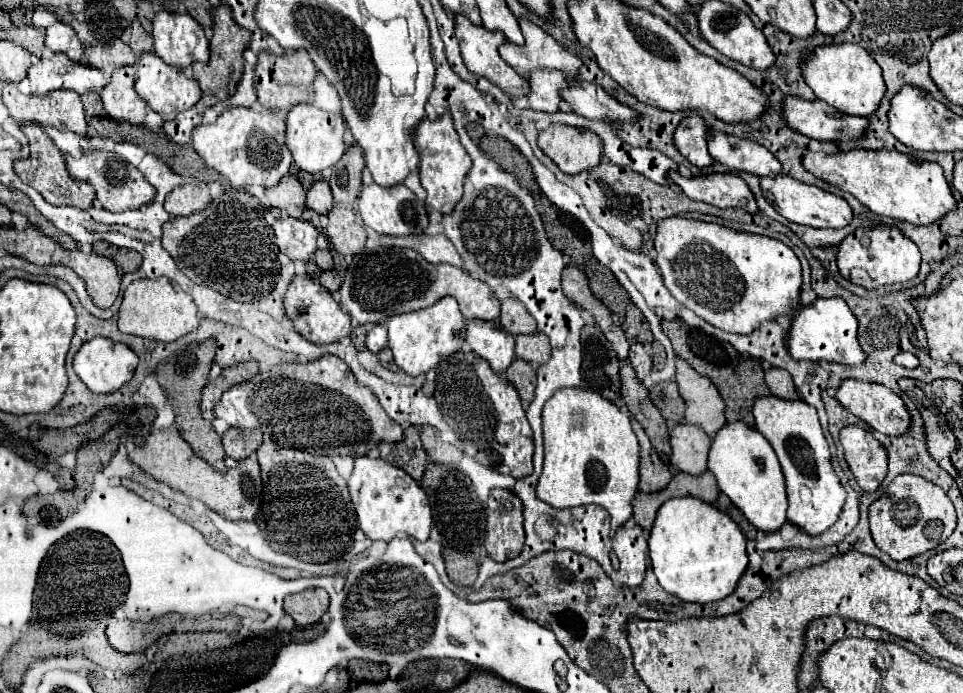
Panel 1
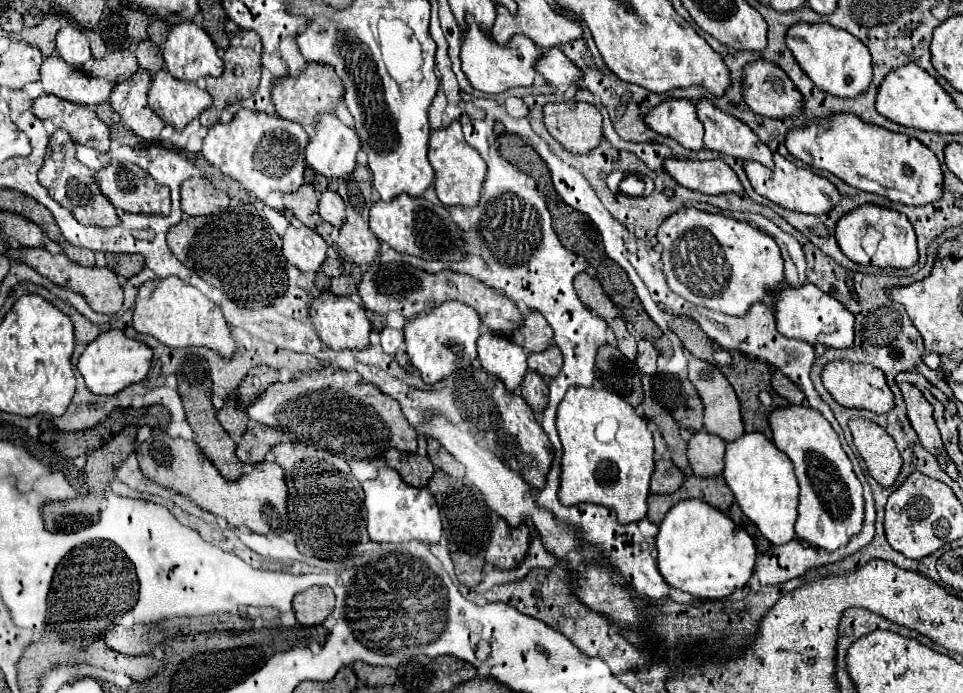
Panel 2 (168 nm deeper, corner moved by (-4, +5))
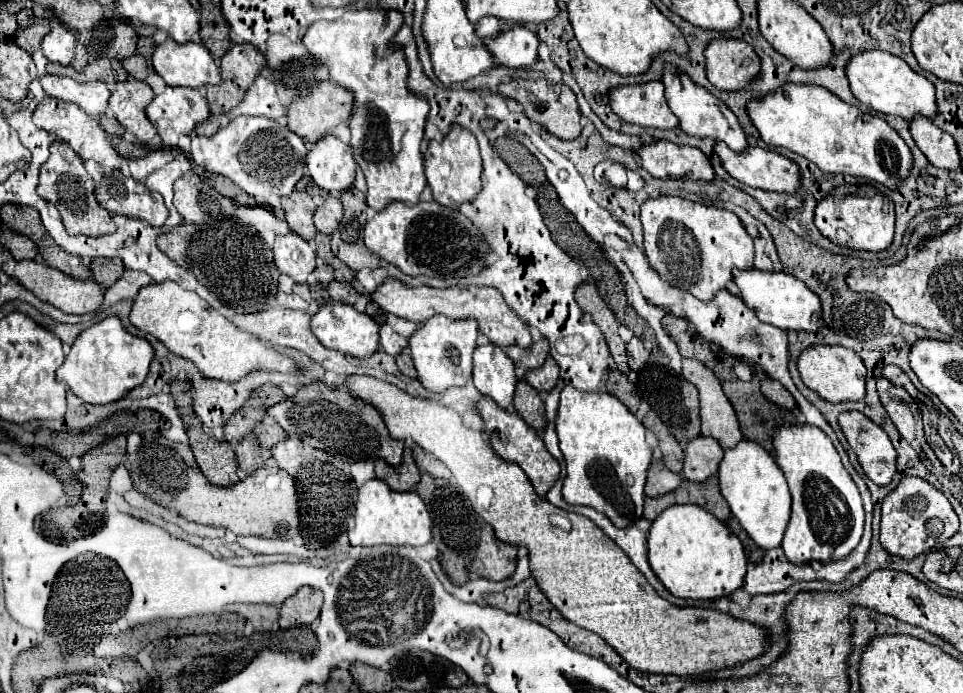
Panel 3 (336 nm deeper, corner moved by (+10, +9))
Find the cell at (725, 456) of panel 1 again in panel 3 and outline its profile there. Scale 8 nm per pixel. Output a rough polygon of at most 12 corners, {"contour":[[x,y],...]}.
{"contour":[[724,451],[720,491],[764,551],[780,547],[792,497],[772,455]]}

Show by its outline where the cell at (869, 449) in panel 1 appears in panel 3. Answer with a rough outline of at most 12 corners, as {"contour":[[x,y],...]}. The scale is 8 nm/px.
{"contour":[[860,411],[838,423],[864,473],[888,485],[896,449],[886,431]]}

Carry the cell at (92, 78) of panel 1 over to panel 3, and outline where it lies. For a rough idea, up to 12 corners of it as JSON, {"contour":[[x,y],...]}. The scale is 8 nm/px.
{"contour":[[42,75],[50,97],[76,103],[96,121],[110,91],[102,81],[78,83]]}

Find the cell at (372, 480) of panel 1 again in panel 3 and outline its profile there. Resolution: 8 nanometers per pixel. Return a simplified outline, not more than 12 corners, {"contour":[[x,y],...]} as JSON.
{"contour":[[372,479],[358,489],[350,545],[432,539],[422,499]]}

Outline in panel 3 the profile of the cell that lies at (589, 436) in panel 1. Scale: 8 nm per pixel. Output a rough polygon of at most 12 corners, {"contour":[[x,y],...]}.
{"contour":[[564,387],[566,503],[642,519],[652,449],[610,393]]}

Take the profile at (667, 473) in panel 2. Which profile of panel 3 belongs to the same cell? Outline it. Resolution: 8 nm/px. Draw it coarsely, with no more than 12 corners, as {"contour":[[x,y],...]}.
{"contour":[[662,461],[648,471],[646,495],[658,497],[678,489],[682,477]]}

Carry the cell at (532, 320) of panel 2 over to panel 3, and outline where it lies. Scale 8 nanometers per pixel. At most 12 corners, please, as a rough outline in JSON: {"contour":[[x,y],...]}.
{"contour":[[546,339],[530,349],[508,347],[506,355],[514,361],[518,379],[544,365],[548,357]]}

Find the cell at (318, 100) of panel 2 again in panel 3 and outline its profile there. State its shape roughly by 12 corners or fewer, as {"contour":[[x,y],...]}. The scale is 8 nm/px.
{"contour":[[328,81],[290,105],[288,129],[318,143],[350,119],[354,95]]}

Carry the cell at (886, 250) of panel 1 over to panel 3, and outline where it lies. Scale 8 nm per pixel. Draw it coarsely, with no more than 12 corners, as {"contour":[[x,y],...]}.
{"contour":[[834,187],[814,225],[848,249],[884,251],[894,203],[876,187]]}

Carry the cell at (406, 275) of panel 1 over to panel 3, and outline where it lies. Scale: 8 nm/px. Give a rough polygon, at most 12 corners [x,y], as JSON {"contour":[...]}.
{"contour":[[380,285],[388,315],[476,319],[498,347],[530,347],[526,323],[490,287]]}

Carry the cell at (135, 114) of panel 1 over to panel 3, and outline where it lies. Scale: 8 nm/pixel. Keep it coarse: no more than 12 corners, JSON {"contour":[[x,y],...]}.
{"contour":[[136,79],[116,83],[110,109],[144,145],[156,135],[146,117],[154,91]]}

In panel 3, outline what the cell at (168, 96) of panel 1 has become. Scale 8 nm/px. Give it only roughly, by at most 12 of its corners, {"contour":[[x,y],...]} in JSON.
{"contour":[[166,87],[146,109],[166,147],[210,115],[202,91]]}

